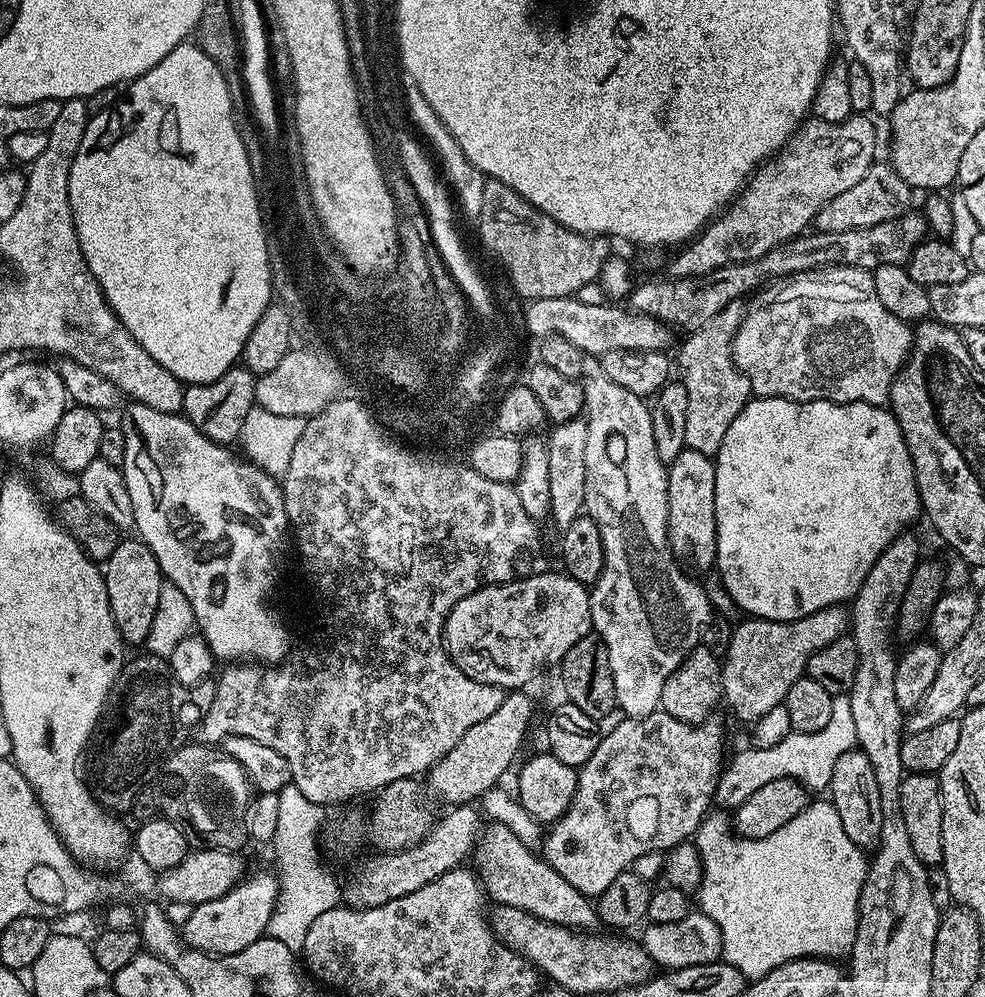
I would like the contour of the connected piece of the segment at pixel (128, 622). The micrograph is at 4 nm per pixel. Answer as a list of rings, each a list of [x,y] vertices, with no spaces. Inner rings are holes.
[[[139,538],[131,539],[121,539],[114,554],[110,554],[110,558],[103,561],[102,564],[104,581],[106,582],[106,598],[110,598],[110,614],[114,614],[114,622],[118,626],[120,636],[128,646],[132,646],[132,644],[143,645],[147,641],[150,626],[154,622],[154,610],[158,610],[158,594],[166,583],[158,566],[158,558],[154,558],[150,546],[146,546],[144,541]]]

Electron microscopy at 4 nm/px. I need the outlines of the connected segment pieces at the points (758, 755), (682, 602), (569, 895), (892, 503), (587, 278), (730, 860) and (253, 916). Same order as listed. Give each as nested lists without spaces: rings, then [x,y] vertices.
[[[833,695],[832,701],[834,702],[834,714],[830,714],[830,722],[826,726],[822,726],[822,730],[817,732],[792,731],[789,736],[782,738],[782,742],[778,742],[778,746],[766,746],[765,748],[748,746],[745,747],[745,752],[737,754],[733,762],[731,759],[730,767],[726,772],[726,779],[722,784],[722,800],[724,796],[725,804],[723,807],[728,810],[735,810],[739,804],[746,802],[746,798],[750,798],[750,794],[754,794],[754,790],[758,790],[758,786],[766,786],[766,782],[774,782],[780,778],[796,780],[809,790],[827,789],[828,783],[832,780],[834,766],[838,763],[838,758],[842,758],[842,754],[851,752],[857,747],[856,735],[854,734],[854,717],[850,711],[847,695]]]
[[[583,353],[582,374],[578,381],[583,390],[587,421],[585,445],[585,513],[599,527],[602,535],[603,568],[589,591],[593,631],[606,646],[614,678],[619,711],[629,719],[640,719],[660,708],[666,679],[701,645],[705,628],[711,623],[714,608],[701,586],[685,572],[669,545],[668,467],[658,456],[654,443],[653,418],[649,403],[623,389],[607,377],[603,361]]]
[[[491,823],[473,849],[472,860],[485,885],[485,895],[495,904],[526,910],[539,920],[573,930],[592,930],[598,924],[598,908],[589,897],[583,896],[547,860],[532,853],[509,827]]]
[[[777,396],[753,398],[741,410],[738,418],[734,418],[734,422],[730,422],[730,430],[726,430],[726,438],[722,438],[722,446],[717,450],[714,459],[716,462],[716,477],[714,478],[716,562],[714,568],[715,571],[720,571],[718,580],[728,592],[728,596],[732,600],[733,605],[739,610],[741,608],[744,614],[758,620],[797,620],[798,618],[806,618],[810,614],[814,614],[823,608],[834,608],[851,601],[852,597],[856,595],[856,592],[862,586],[862,582],[866,582],[866,574],[870,574],[870,566],[874,566],[874,562],[878,562],[882,550],[886,550],[886,546],[890,546],[890,542],[894,542],[894,538],[898,538],[905,530],[911,529],[913,527],[911,524],[915,522],[916,515],[919,517],[922,512],[920,495],[918,494],[918,486],[916,485],[916,475],[914,474],[914,462],[910,458],[910,450],[906,446],[902,430],[898,426],[896,419],[892,417],[891,411],[887,407],[879,404],[863,404],[862,402],[835,404],[829,400],[787,400],[786,398],[778,398]]]
[[[497,180],[484,181],[478,223],[481,242],[500,259],[513,290],[524,302],[575,297],[587,284],[595,285],[599,281],[602,266],[610,256],[604,245],[607,243],[593,242],[581,232],[562,226]]]
[[[813,799],[798,818],[774,830],[774,834],[757,840],[745,840],[735,835],[729,824],[729,813],[719,811],[713,811],[703,820],[694,843],[704,867],[698,889],[698,908],[713,920],[722,934],[723,963],[734,966],[749,981],[754,981],[803,956],[847,957],[854,946],[860,921],[860,895],[868,877],[870,860],[865,849],[850,842],[831,799]]]
[[[256,872],[245,875],[239,884],[233,886],[221,900],[211,900],[205,904],[193,907],[190,918],[182,925],[182,939],[190,948],[197,948],[200,952],[206,952],[209,956],[233,956],[246,946],[258,942],[261,936],[268,930],[268,923],[272,917],[272,911],[276,909],[278,895],[278,880],[275,875],[268,872]]]

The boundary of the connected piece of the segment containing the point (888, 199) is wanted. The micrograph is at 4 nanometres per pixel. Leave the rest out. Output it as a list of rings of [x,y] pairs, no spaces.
[[[873,163],[872,169],[858,182],[858,186],[850,186],[850,190],[838,194],[838,198],[830,198],[818,210],[814,221],[815,231],[845,232],[846,230],[862,230],[866,226],[878,226],[880,222],[890,222],[909,211],[914,195],[913,189],[899,177],[891,163]]]

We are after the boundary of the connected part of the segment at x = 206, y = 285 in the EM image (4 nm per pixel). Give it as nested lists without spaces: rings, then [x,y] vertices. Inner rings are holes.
[[[185,42],[178,45],[174,50],[170,50],[170,54],[166,54],[166,58],[162,58],[162,62],[158,62],[158,66],[154,66],[149,72],[139,76],[137,80],[131,81],[131,83],[127,85],[126,91],[128,91],[128,93],[126,93],[125,96],[123,93],[112,107],[95,113],[95,115],[89,119],[88,125],[86,126],[86,134],[82,134],[82,146],[78,146],[78,154],[74,154],[74,162],[70,166],[68,201],[70,202],[70,210],[74,218],[74,230],[78,234],[78,246],[82,248],[82,254],[86,258],[86,266],[90,270],[90,274],[94,274],[94,278],[102,290],[102,294],[106,298],[106,302],[112,307],[114,314],[118,317],[126,331],[139,342],[142,346],[142,350],[146,350],[146,354],[150,354],[150,358],[154,358],[154,362],[158,362],[158,366],[170,370],[170,374],[174,374],[174,378],[178,378],[185,385],[209,384],[218,378],[222,378],[222,374],[229,372],[237,361],[243,357],[246,338],[250,338],[250,330],[254,330],[254,326],[258,326],[258,318],[262,318],[262,314],[268,309],[271,302],[271,264],[264,264],[264,261],[267,260],[264,254],[268,251],[270,240],[258,238],[258,222],[252,219],[250,184],[253,181],[246,148],[244,148],[239,134],[236,133],[234,114],[231,110],[231,102],[228,100],[226,78],[222,78],[222,70],[218,70],[218,66],[195,43]]]

